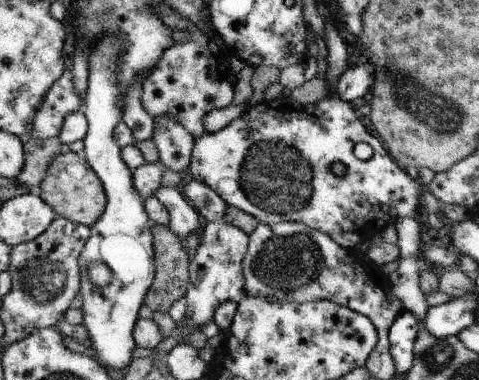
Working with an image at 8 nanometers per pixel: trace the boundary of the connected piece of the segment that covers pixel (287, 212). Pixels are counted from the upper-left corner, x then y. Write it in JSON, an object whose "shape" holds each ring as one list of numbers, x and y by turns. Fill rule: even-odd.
{"shape":[[329,19,324,20,324,40,328,50,326,56,327,72,325,73,324,79,327,81,327,85,332,86,332,88,329,89,329,91,331,91,329,97,317,103,308,103,303,106,298,106,296,103,289,101,283,96,278,99,273,99,273,101,265,100,257,105,249,105,246,110,243,111,243,115,241,115,239,119,231,121,229,126,225,127,225,129,221,129,221,131,217,131,217,133,206,133,202,131,200,135,195,136,196,147,193,149,192,162,187,173,188,177,192,178,194,181,203,182,204,185,215,190,216,193,228,203,228,206,237,207,237,209,246,211,247,214,255,217,259,224,273,226,285,221,297,221,297,223,305,223,305,225,313,227,313,229,317,229,319,233,327,235,327,237,337,242,337,245,341,247,355,248,359,244,369,242,377,234,377,231,381,234,390,224,395,224,398,220,401,220,401,217,411,217,414,219,417,215,420,215,421,208,423,207,423,200,421,197,423,191,421,191,421,184,419,181,413,179,411,175,407,175,405,171,399,169,399,165,389,157,389,153,387,153,385,147,379,143,379,139,375,139,373,135,369,137,367,129,365,129,365,127,361,125,361,121,355,117,350,103,343,101,343,99,337,95,337,91,335,91,335,89,337,89,337,81,339,81,339,77,347,70,347,51,345,51,345,43,343,43,343,39,341,39,343,35,337,33,333,21,329,21],[358,143,368,144,373,149,373,155,370,159,361,161,354,155,354,148],[333,163,343,163,347,170,345,175,337,177,337,175,331,171,331,165,333,165]]}

